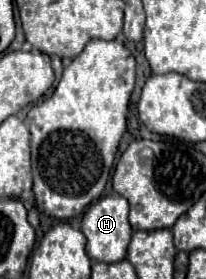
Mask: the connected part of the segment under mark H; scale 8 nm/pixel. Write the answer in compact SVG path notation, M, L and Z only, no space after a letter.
M113 193L107 197L101 197L99 201L95 201L83 215L83 223L81 223L81 231L87 237L87 255L93 261L121 261L127 255L127 247L131 241L131 225L127 221L127 213L129 213L129 203Z

